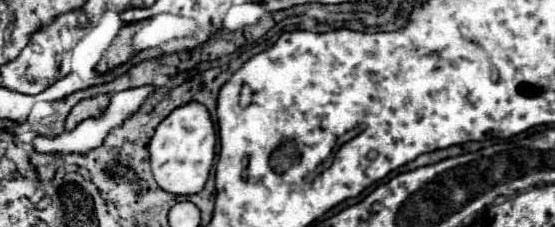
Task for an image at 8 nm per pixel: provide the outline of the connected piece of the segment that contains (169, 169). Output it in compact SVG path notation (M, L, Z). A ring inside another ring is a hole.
M187 103L177 107L169 117L165 117L149 143L151 169L157 185L173 195L193 195L199 193L209 177L215 159L215 129L209 111L201 103Z

